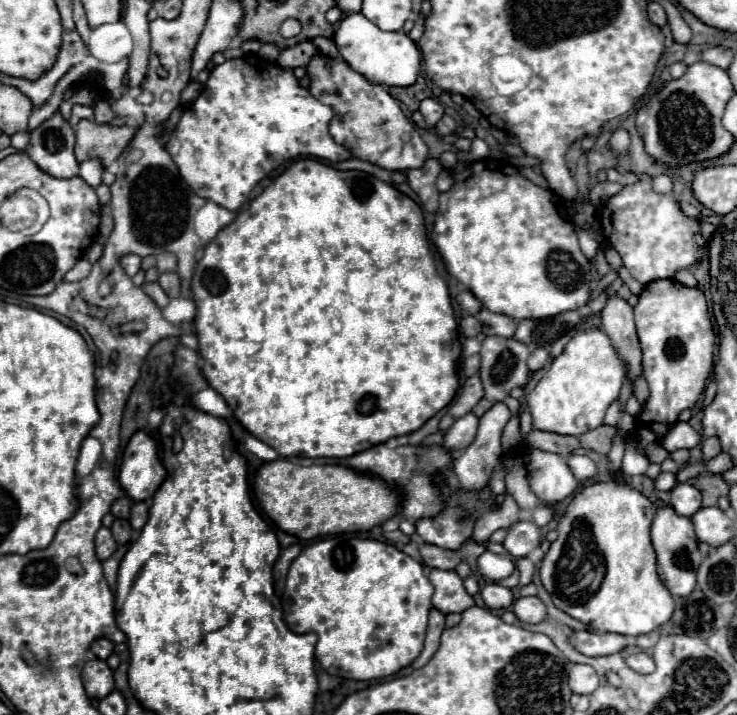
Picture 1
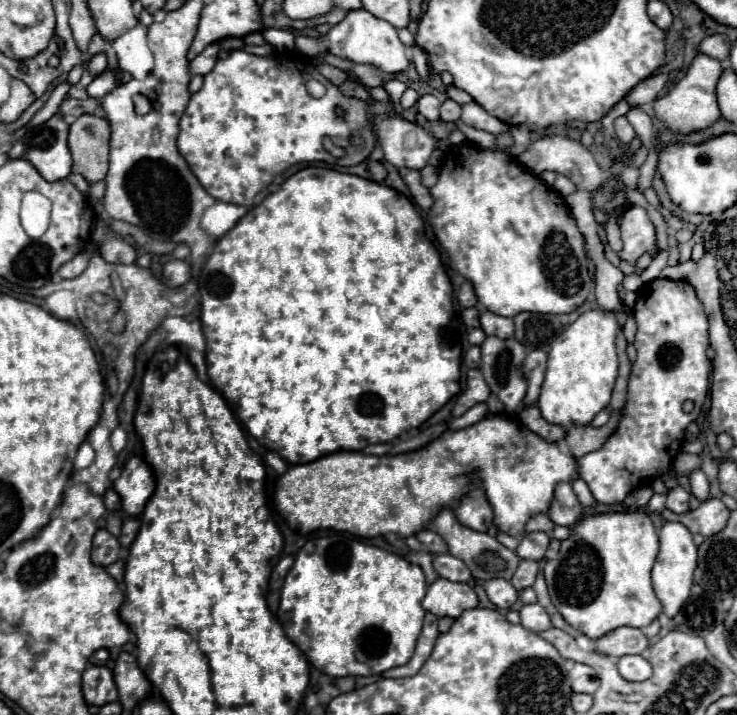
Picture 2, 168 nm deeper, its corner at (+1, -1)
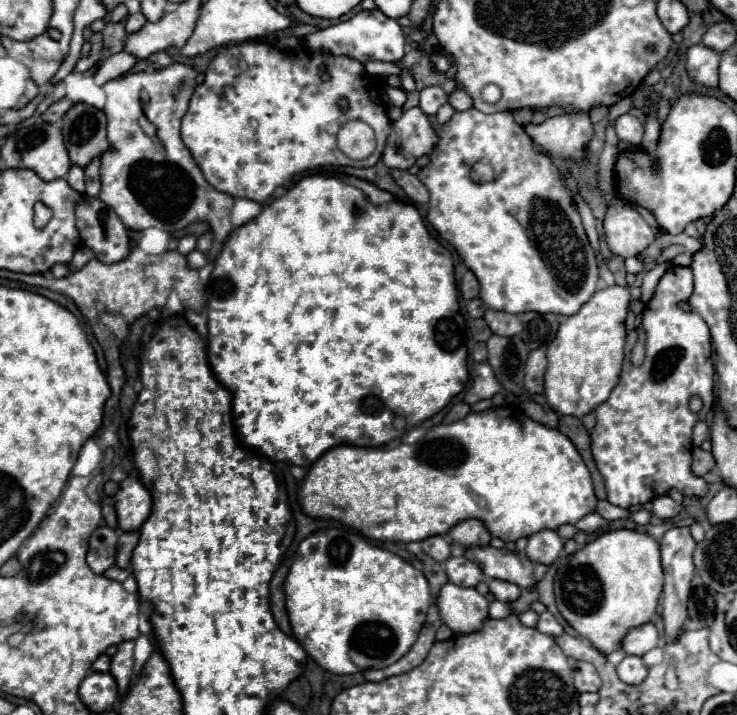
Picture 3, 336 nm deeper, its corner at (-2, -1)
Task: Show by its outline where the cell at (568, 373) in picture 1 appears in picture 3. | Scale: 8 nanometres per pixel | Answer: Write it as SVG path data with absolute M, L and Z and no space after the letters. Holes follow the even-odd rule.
M607 287L597 291L579 313L561 323L555 339L547 347L545 397L559 415L583 419L595 411L619 381L625 351L625 317L631 295L627 287Z

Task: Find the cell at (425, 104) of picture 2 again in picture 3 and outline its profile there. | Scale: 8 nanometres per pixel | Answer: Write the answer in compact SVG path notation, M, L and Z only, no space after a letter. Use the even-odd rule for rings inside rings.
M425 87L421 91L421 111L425 115L435 115L441 105L447 103L447 95L441 87Z

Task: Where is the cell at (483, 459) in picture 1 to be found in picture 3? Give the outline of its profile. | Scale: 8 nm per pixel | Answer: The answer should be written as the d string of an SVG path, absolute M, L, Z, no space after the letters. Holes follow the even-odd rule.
M465 519L465 521L457 523L449 531L449 535L451 535L453 543L469 545L469 547L473 547L473 545L489 545L489 541L491 541L489 529L479 519Z

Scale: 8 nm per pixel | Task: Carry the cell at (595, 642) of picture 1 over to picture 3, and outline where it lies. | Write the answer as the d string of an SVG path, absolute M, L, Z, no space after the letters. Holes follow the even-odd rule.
M645 623L639 627L633 627L625 633L623 641L621 641L621 651L627 655L645 655L649 649L657 647L659 643L659 635L653 623Z

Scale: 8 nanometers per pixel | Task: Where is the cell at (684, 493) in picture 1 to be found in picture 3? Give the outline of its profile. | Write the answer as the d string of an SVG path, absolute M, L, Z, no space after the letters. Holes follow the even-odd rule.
M659 495L653 499L653 515L659 519L671 519L681 511L681 505L675 503L671 497L667 495Z

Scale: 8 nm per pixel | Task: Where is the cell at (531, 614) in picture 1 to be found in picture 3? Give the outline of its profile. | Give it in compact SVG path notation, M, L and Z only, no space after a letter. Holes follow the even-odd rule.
M545 611L545 613L539 615L539 621L537 621L535 629L541 631L541 633L545 633L545 635L551 635L551 637L557 637L557 635L563 633L563 627L557 623L557 619L549 611Z

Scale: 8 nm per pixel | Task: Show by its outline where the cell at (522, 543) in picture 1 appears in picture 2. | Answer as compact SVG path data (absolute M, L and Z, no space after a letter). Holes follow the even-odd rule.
M530 533L530 535L524 535L518 549L516 549L516 555L520 559L534 559L534 561L540 561L544 559L544 553L550 545L550 537L546 533Z

